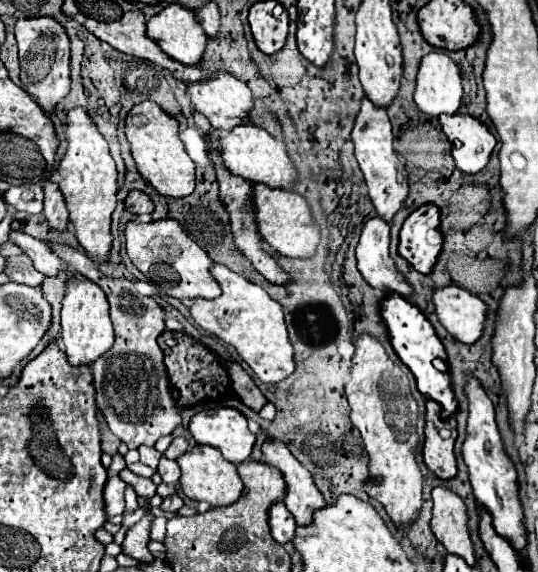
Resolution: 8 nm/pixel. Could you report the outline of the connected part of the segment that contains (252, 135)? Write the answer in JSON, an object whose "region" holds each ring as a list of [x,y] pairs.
{"region":[[[251,123],[233,127],[227,135],[217,139],[217,147],[219,157],[231,175],[243,177],[249,183],[263,183],[267,187],[281,187],[281,189],[287,189],[295,183],[297,173],[293,163],[287,159],[285,145],[281,141],[275,141],[267,131]]]}

